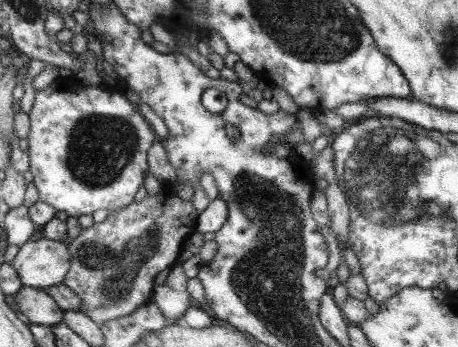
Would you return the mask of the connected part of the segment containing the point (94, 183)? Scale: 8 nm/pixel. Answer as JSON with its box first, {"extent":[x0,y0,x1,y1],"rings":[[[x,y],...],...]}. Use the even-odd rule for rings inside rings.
{"extent":[27,77,157,217],"rings":[[[56,77],[50,85],[35,92],[27,117],[29,171],[38,201],[52,206],[56,211],[65,212],[68,217],[90,215],[100,208],[115,211],[133,201],[148,171],[147,150],[157,137],[150,132],[151,126],[134,104],[122,97],[122,90],[105,86],[87,87],[72,79]]]}

